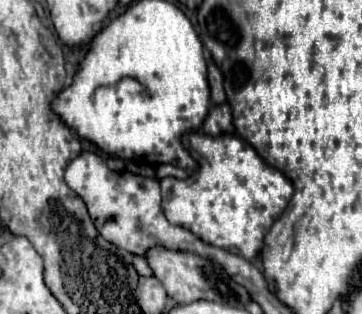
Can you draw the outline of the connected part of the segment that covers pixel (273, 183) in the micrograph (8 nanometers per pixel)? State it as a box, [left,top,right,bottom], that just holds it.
[159,131,293,261]

